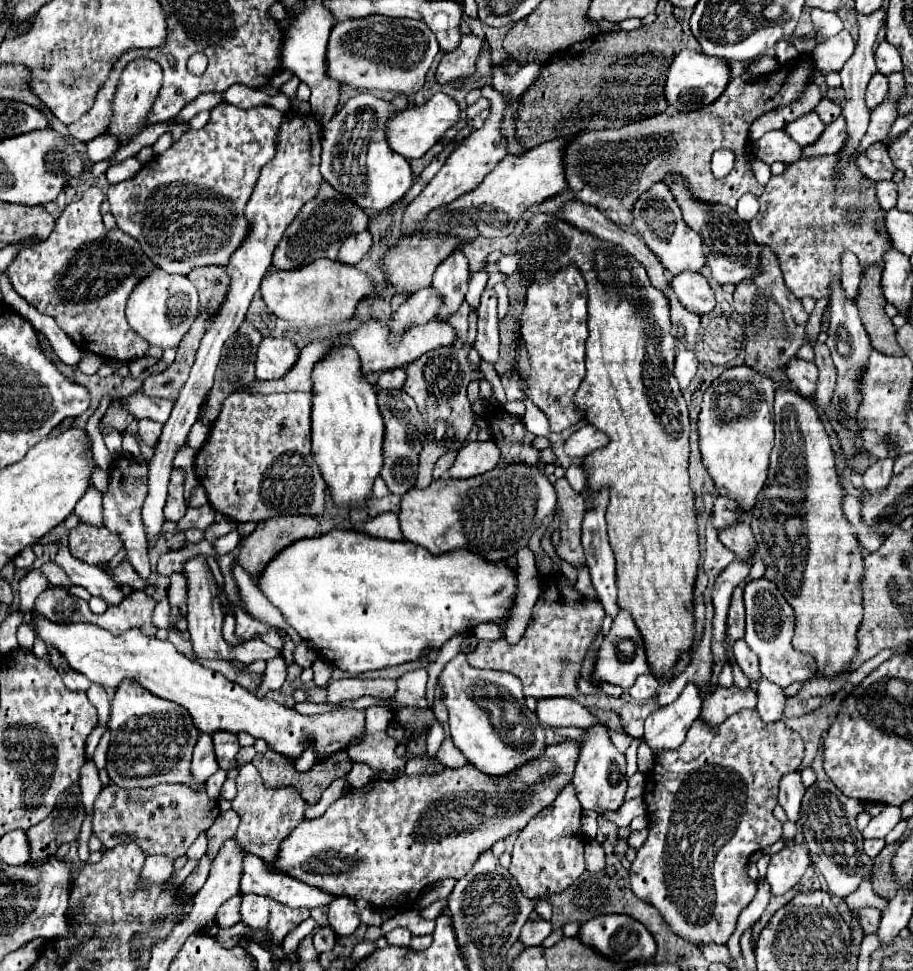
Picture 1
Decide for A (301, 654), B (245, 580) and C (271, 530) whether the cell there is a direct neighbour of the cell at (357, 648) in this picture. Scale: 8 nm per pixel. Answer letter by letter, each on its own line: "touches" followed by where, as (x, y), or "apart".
A: touches (312, 647)
B: touches (268, 600)
C: touches (285, 547)

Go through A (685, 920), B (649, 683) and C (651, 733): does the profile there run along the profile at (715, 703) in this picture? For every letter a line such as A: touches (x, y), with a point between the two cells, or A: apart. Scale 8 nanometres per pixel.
A: touches (726, 718)
B: apart
C: touches (701, 708)

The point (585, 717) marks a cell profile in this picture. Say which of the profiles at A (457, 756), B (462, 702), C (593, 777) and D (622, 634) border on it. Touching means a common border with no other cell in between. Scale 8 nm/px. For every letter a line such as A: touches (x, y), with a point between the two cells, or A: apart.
A: apart
B: touches (539, 721)
C: touches (592, 724)
D: apart

